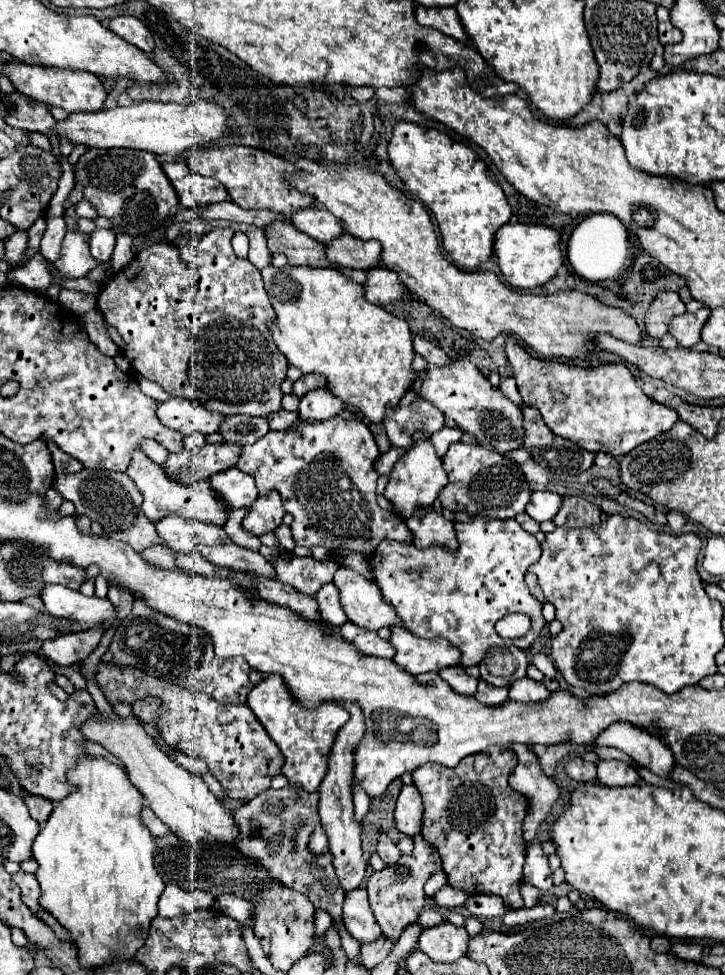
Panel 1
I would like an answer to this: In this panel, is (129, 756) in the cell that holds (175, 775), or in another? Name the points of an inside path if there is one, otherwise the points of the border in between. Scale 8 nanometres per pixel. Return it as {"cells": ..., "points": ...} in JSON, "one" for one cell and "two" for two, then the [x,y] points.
{"cells":"one","points":[[152,761]]}

